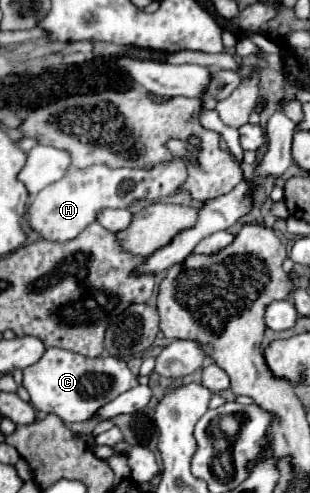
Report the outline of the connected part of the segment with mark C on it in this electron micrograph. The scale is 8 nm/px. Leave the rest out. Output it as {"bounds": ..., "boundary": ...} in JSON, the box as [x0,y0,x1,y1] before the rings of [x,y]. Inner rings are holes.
{"bounds":[23,347,137,421],"boundary":[[[57,347],[47,349],[35,365],[23,369],[23,387],[31,395],[31,405],[43,413],[55,413],[63,421],[87,421],[101,405],[135,385],[137,377],[117,357],[91,359]]]}

